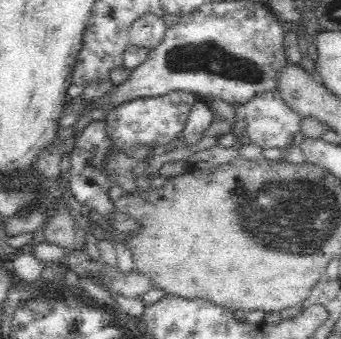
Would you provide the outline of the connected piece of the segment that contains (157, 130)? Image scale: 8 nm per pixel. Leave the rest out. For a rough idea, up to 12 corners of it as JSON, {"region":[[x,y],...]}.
{"region":[[198,95],[134,99],[106,112],[114,147],[166,146]]}

